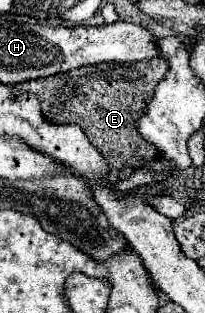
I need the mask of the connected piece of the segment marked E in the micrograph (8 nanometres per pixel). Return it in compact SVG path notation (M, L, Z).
M138 61L138 63L102 63L72 69L64 75L54 75L46 79L34 79L18 83L18 91L28 91L38 95L40 107L46 119L52 123L76 123L88 135L90 143L104 155L110 167L110 181L120 181L120 171L124 167L140 167L158 157L158 149L144 141L138 133L136 121L144 115L146 103L152 99L156 85L164 79L168 71L168 61Z

